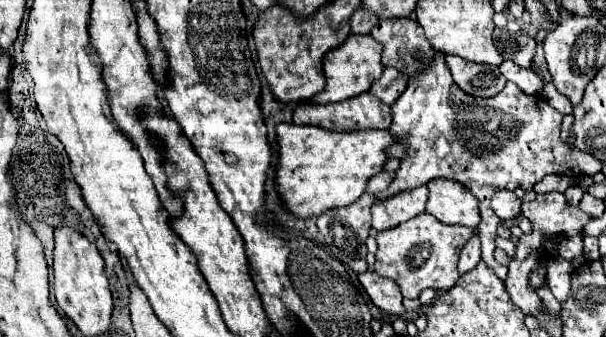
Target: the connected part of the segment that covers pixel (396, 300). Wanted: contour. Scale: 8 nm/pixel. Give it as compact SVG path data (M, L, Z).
M376 272L358 274L358 280L364 286L364 290L368 292L370 300L384 312L398 314L398 316L406 312L406 308L402 304L402 292L398 290L398 284L394 280L382 278Z

